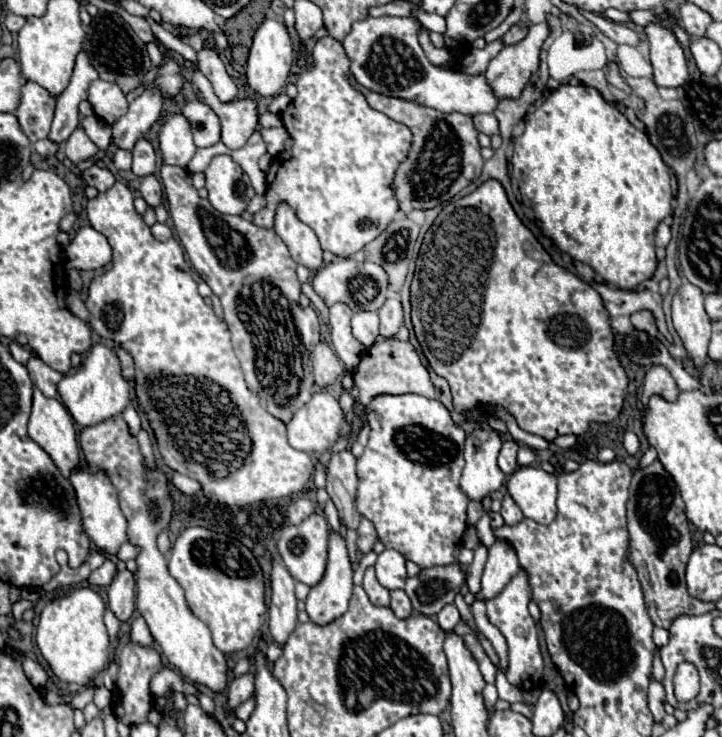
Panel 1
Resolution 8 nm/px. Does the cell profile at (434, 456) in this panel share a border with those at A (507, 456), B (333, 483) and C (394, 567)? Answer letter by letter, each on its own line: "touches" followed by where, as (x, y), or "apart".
A: apart
B: touches (356, 489)
C: touches (397, 551)

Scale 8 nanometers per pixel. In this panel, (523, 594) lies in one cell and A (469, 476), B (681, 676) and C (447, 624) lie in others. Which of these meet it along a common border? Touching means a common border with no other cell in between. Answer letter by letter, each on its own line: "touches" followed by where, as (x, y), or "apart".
A: apart
B: apart
C: apart

